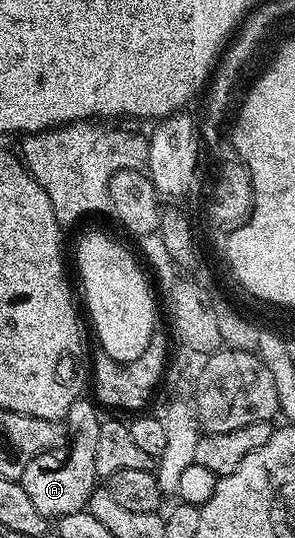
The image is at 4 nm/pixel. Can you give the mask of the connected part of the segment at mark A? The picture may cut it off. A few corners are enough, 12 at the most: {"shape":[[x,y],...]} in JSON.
{"shape":[[70,404],[66,445],[40,454],[20,487],[49,520],[89,505],[102,414]]}

